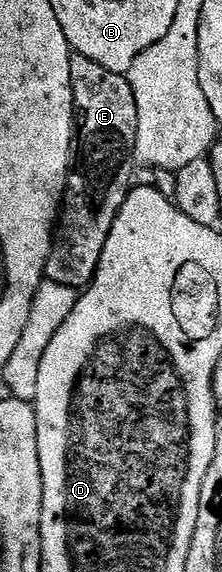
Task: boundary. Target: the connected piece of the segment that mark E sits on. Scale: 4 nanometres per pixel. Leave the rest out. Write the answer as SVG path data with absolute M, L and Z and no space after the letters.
M73 52L70 59L70 83L76 108L70 172L44 276L54 283L62 283L62 287L80 291L94 279L102 259L102 247L110 239L110 227L114 227L114 219L134 185L132 165L136 156L138 103L134 103L134 91L125 74L109 71L102 63L94 63L94 59L86 59L81 53Z

